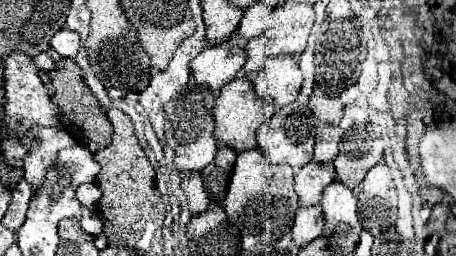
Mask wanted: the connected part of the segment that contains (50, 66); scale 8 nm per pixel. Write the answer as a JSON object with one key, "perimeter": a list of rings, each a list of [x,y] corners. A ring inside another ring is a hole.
{"perimeter":[[[39,53],[37,57],[33,57],[33,61],[37,63],[37,67],[39,67],[41,71],[55,71],[55,69],[57,69],[57,63],[51,59],[49,53]]]}

